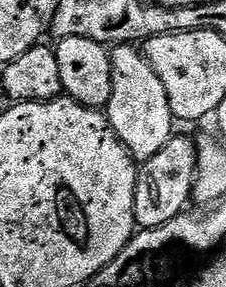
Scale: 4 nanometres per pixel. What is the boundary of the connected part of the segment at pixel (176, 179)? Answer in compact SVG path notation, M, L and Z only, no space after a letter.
M175 134L155 154L155 158L147 158L138 167L137 181L135 182L135 218L137 228L144 230L163 226L171 222L171 218L182 215L185 208L193 200L193 183L197 177L197 144L189 141L181 134Z

